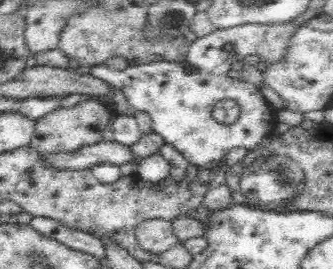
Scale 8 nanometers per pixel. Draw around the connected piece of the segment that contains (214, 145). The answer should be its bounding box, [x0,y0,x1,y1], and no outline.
[90,23,298,173]

